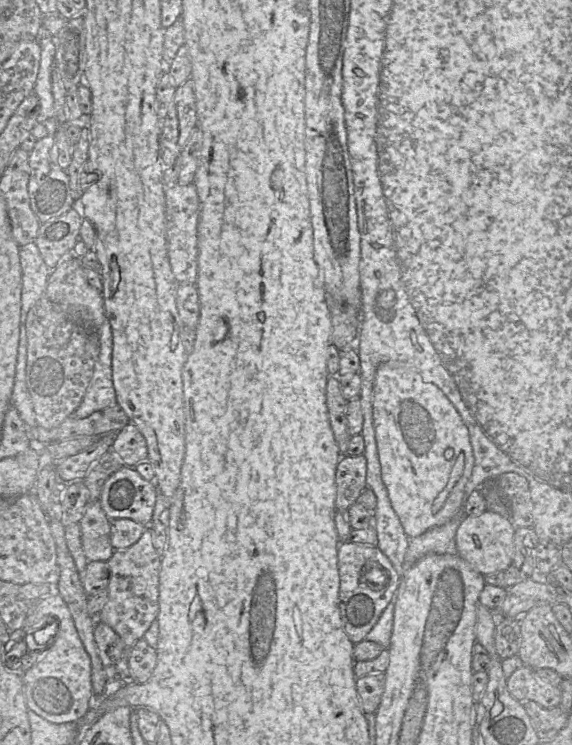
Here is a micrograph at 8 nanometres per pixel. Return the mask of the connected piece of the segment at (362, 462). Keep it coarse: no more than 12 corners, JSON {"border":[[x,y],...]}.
{"border":[[342,455],[336,510],[357,503],[366,484],[364,455]]}

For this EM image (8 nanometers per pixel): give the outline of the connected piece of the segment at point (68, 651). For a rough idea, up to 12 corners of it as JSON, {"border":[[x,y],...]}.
{"border":[[59,592],[27,622],[56,627],[22,676],[28,708],[79,723],[96,697],[90,656]]}

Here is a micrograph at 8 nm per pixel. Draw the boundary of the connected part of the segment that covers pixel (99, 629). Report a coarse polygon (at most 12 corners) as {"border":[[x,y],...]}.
{"border":[[96,619],[94,637],[107,682],[119,679],[116,665],[128,649]]}

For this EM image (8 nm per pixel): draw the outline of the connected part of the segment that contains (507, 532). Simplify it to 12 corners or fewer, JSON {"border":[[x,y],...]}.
{"border":[[488,509],[463,516],[457,555],[482,575],[512,564],[516,528]]}

